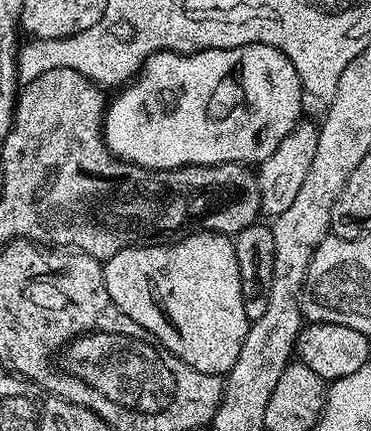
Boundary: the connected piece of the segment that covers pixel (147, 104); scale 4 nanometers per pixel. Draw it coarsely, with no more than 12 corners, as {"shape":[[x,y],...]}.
{"shape":[[271,44],[156,52],[105,144],[170,172],[260,165],[302,119]]}

